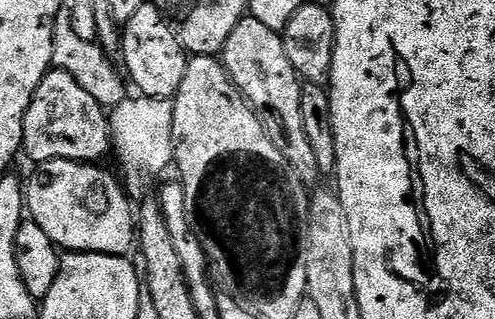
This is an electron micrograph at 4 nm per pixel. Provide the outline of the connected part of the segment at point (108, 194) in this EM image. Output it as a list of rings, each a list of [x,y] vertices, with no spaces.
[[[55,159],[39,164],[32,180],[27,180],[27,214],[57,248],[68,253],[93,251],[122,256],[127,256],[131,247],[133,250],[138,239],[134,203],[129,199],[123,182],[102,168],[94,163]]]

